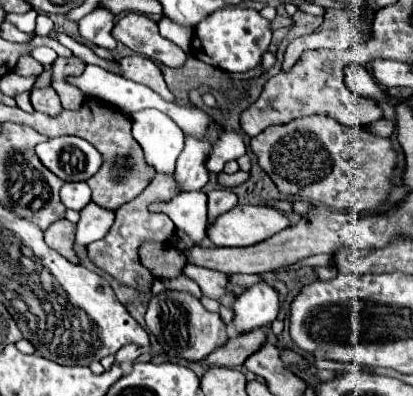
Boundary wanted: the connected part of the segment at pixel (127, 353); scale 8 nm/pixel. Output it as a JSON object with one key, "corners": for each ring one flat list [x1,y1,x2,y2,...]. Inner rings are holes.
{"corners":[[126,345,116,353,116,363,118,365,126,365,126,363,130,365,140,353,142,353,142,349,138,345]]}

